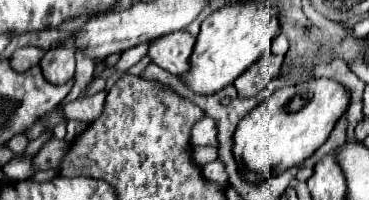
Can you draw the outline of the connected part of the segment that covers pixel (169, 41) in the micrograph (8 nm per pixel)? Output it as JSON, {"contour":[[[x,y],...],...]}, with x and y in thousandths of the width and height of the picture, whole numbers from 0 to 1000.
{"contour":[[[501,155],[463,165],[453,185],[431,185],[409,215],[404,285],[415,295],[415,315],[442,335],[463,375],[491,385],[496,365],[512,365],[512,345],[518,345],[512,285],[523,265],[523,225],[528,225],[523,175],[512,175]]]}

